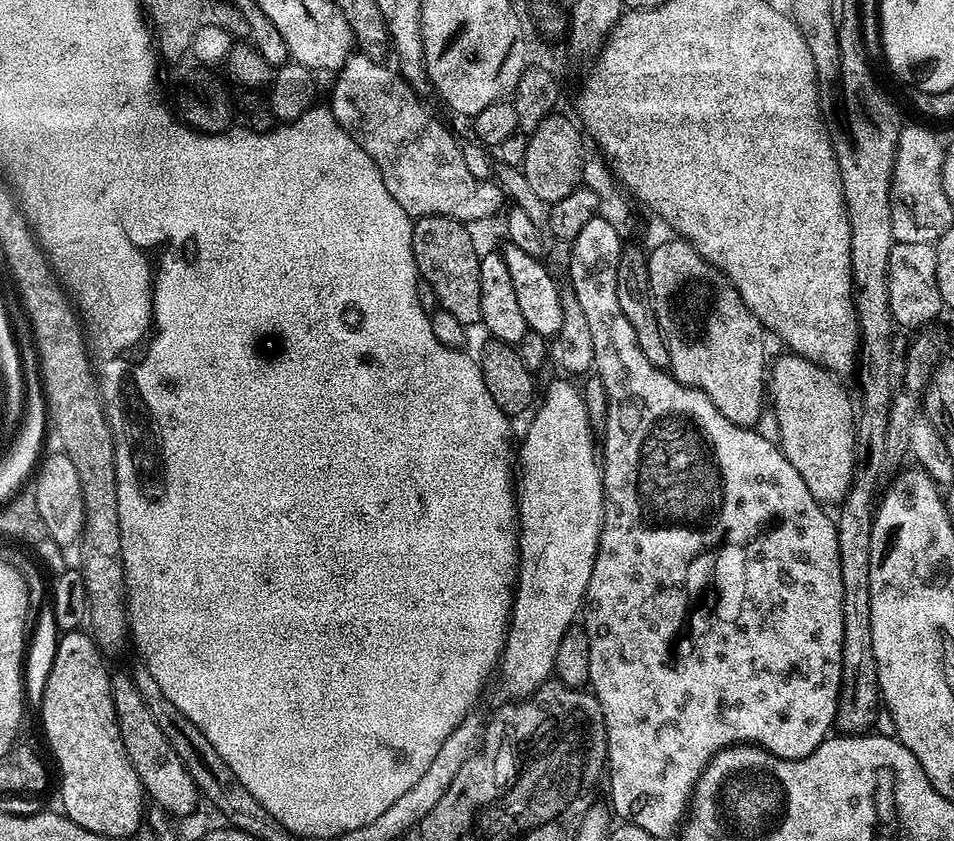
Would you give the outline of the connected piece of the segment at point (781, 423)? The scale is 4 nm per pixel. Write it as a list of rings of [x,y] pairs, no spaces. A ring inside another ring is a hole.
[[[783,354],[770,370],[770,406],[776,417],[778,447],[802,474],[806,490],[821,505],[839,505],[856,472],[856,417],[854,404],[837,377],[821,364],[795,354]]]

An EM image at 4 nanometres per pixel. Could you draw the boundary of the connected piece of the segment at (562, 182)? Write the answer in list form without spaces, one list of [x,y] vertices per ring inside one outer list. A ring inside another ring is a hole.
[[[547,115],[544,120],[538,122],[537,129],[528,136],[522,165],[526,182],[530,182],[534,194],[538,194],[538,198],[542,198],[550,206],[554,202],[562,202],[562,198],[566,198],[568,194],[574,194],[574,190],[581,187],[583,180],[580,179],[584,176],[585,137],[571,115],[570,117],[556,115]]]

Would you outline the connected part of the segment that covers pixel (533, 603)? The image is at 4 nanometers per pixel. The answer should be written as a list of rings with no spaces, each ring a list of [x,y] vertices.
[[[571,379],[556,380],[544,392],[544,402],[531,413],[532,421],[528,424],[528,433],[524,436],[524,445],[518,448],[518,479],[514,484],[516,493],[516,514],[518,517],[518,535],[520,537],[520,562],[516,577],[516,590],[512,601],[512,619],[508,625],[508,635],[504,637],[504,650],[498,661],[499,671],[504,671],[504,684],[508,692],[516,698],[531,697],[533,692],[549,683],[553,675],[558,645],[562,643],[562,634],[577,623],[590,586],[590,574],[594,570],[594,558],[600,541],[600,530],[604,527],[604,477],[601,465],[598,463],[598,448],[592,445],[592,424],[588,421],[588,408],[584,405],[584,396],[571,384]]]

